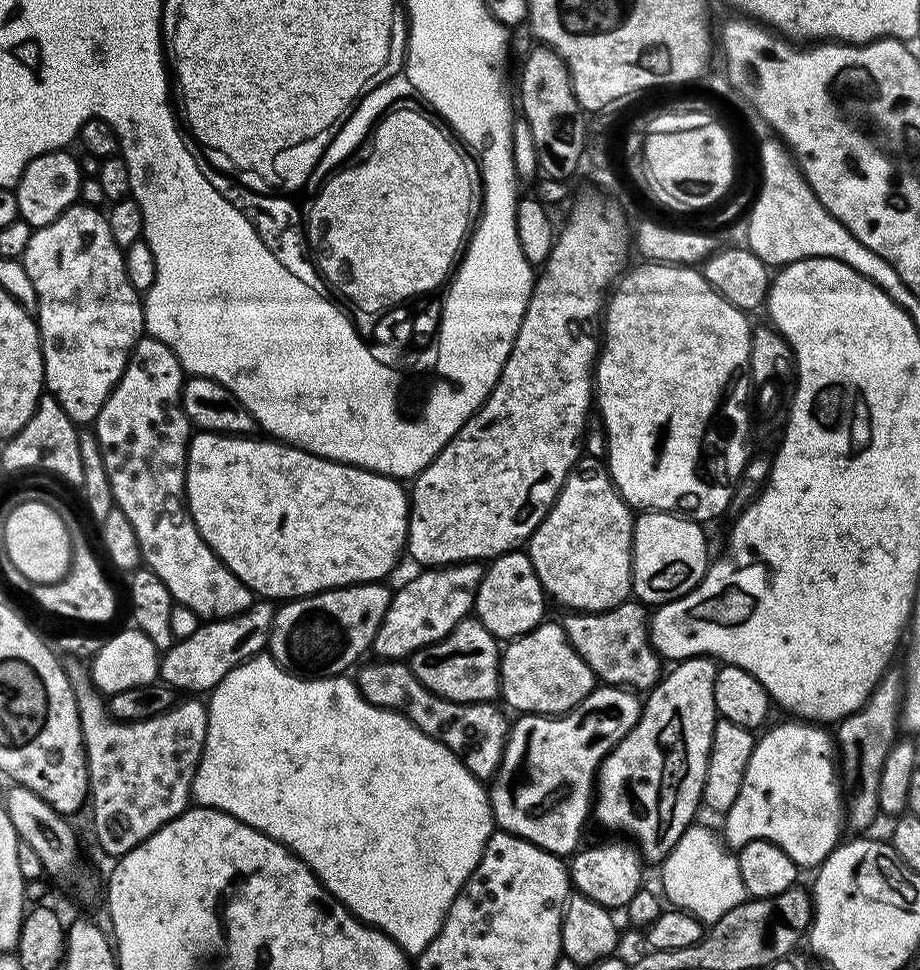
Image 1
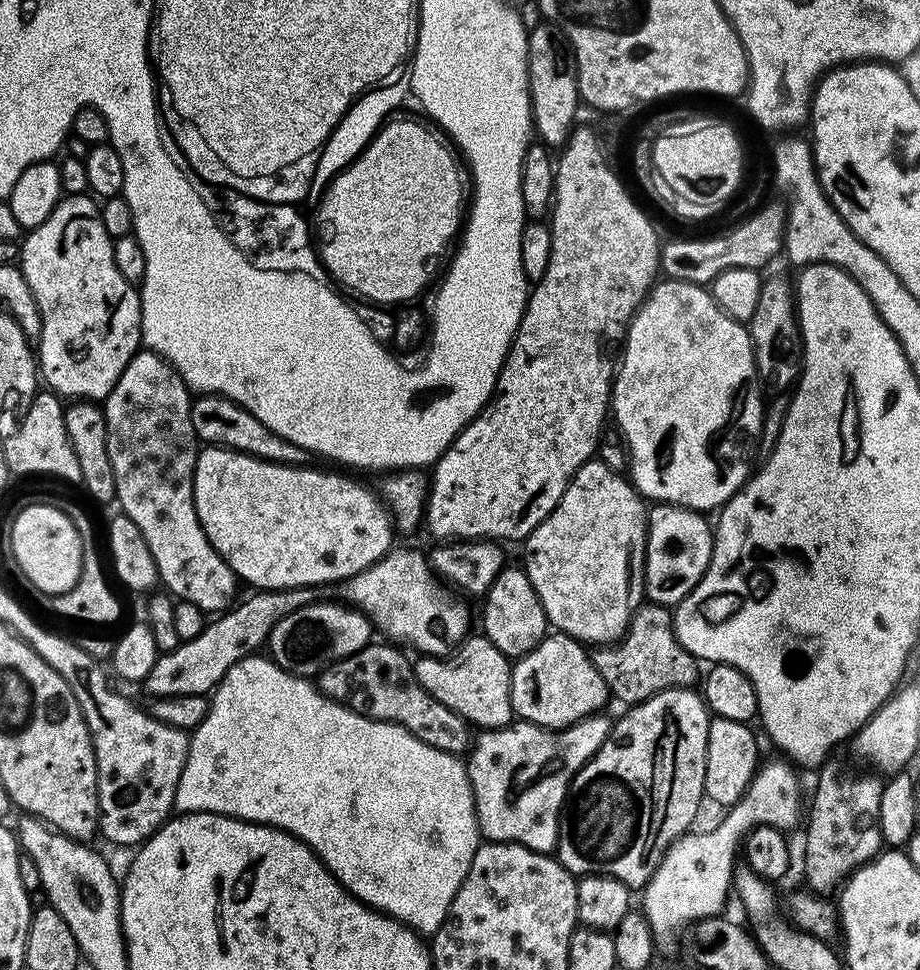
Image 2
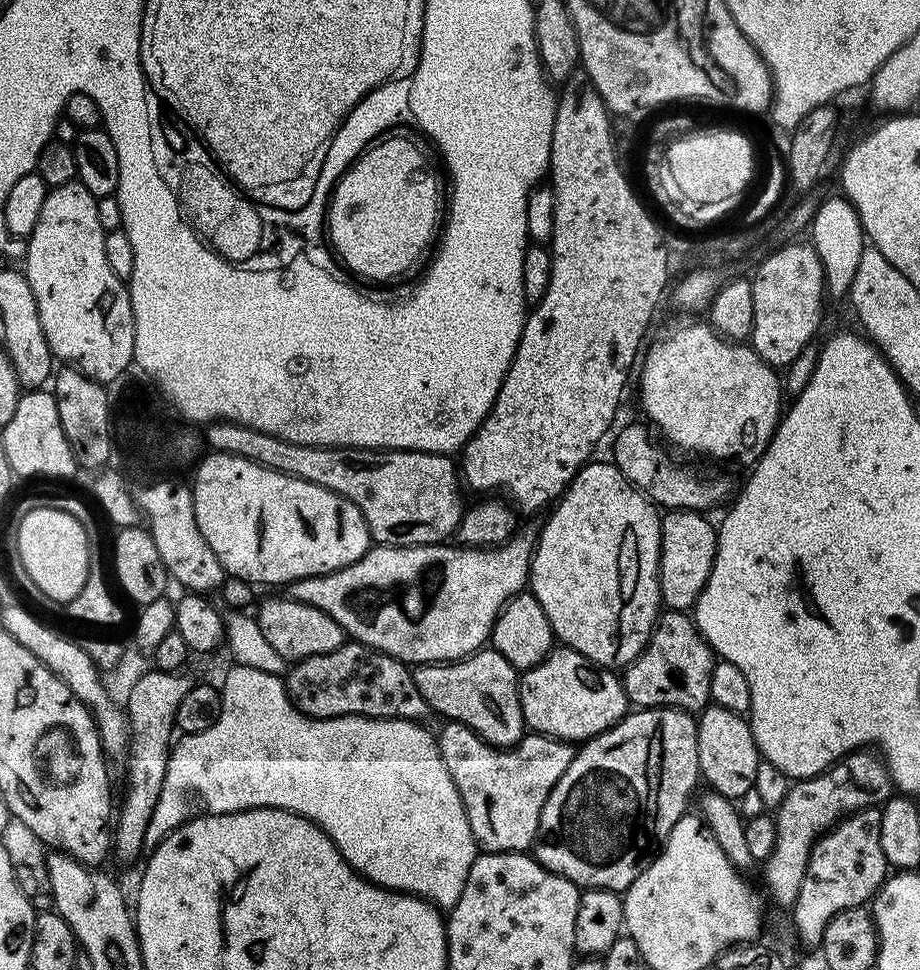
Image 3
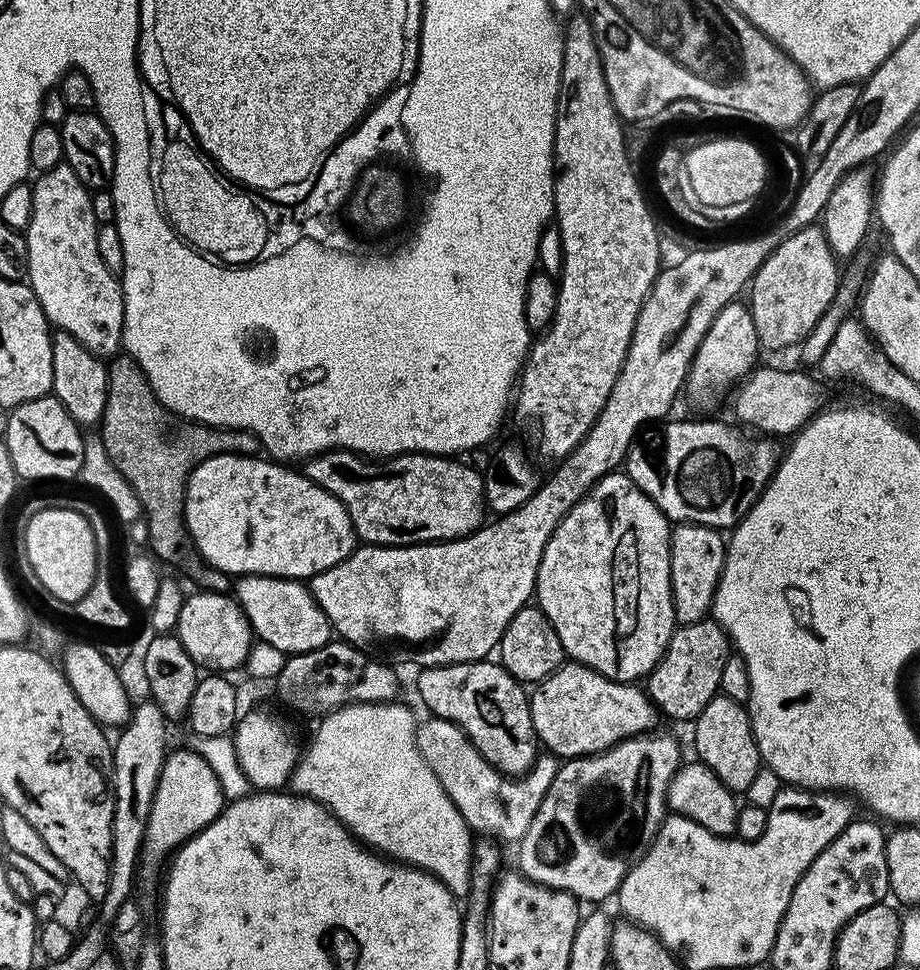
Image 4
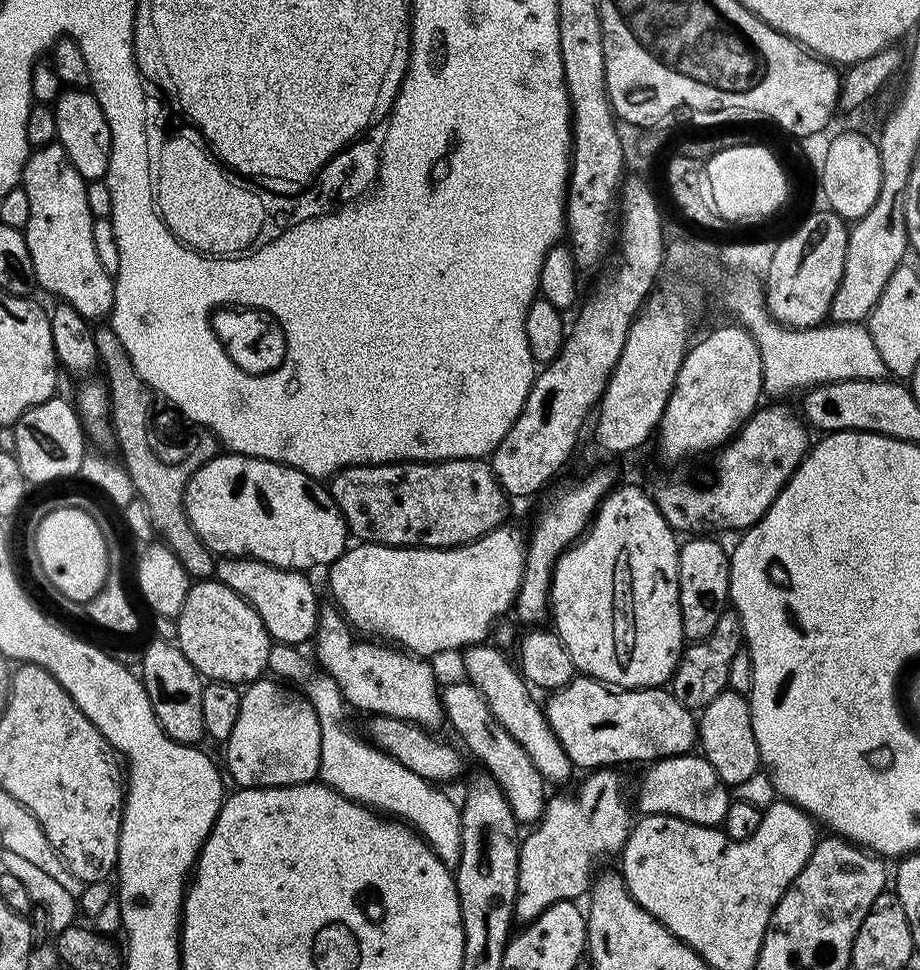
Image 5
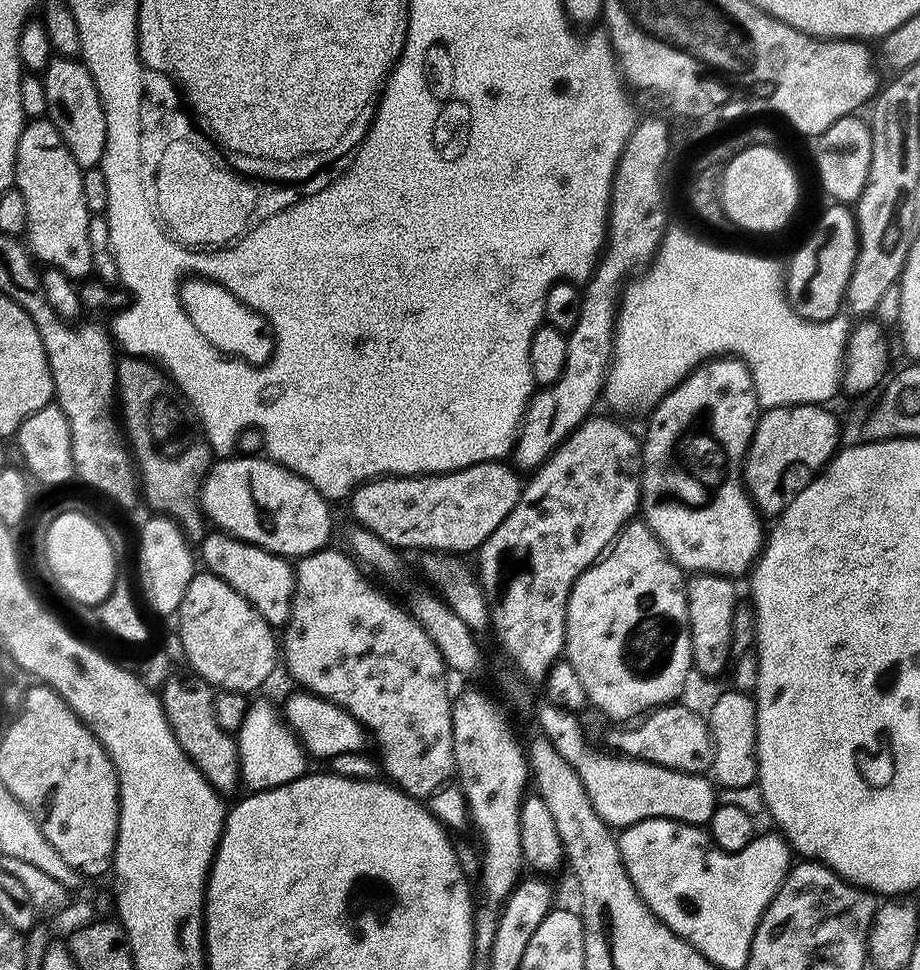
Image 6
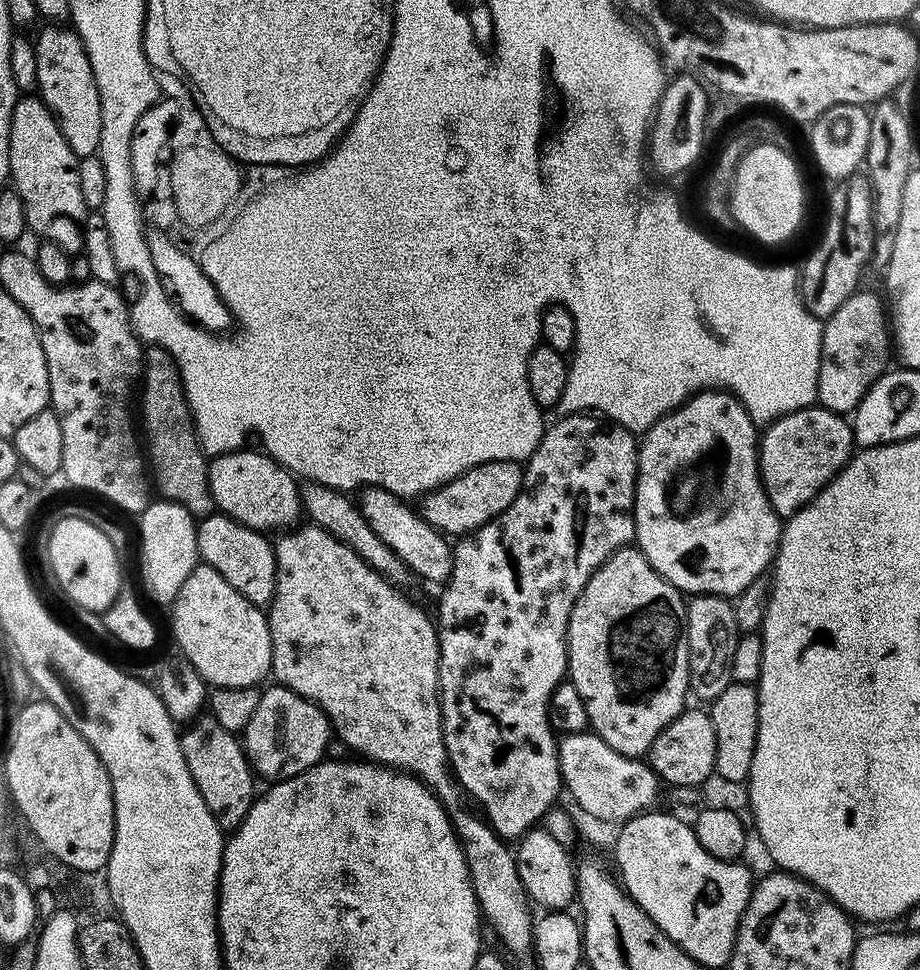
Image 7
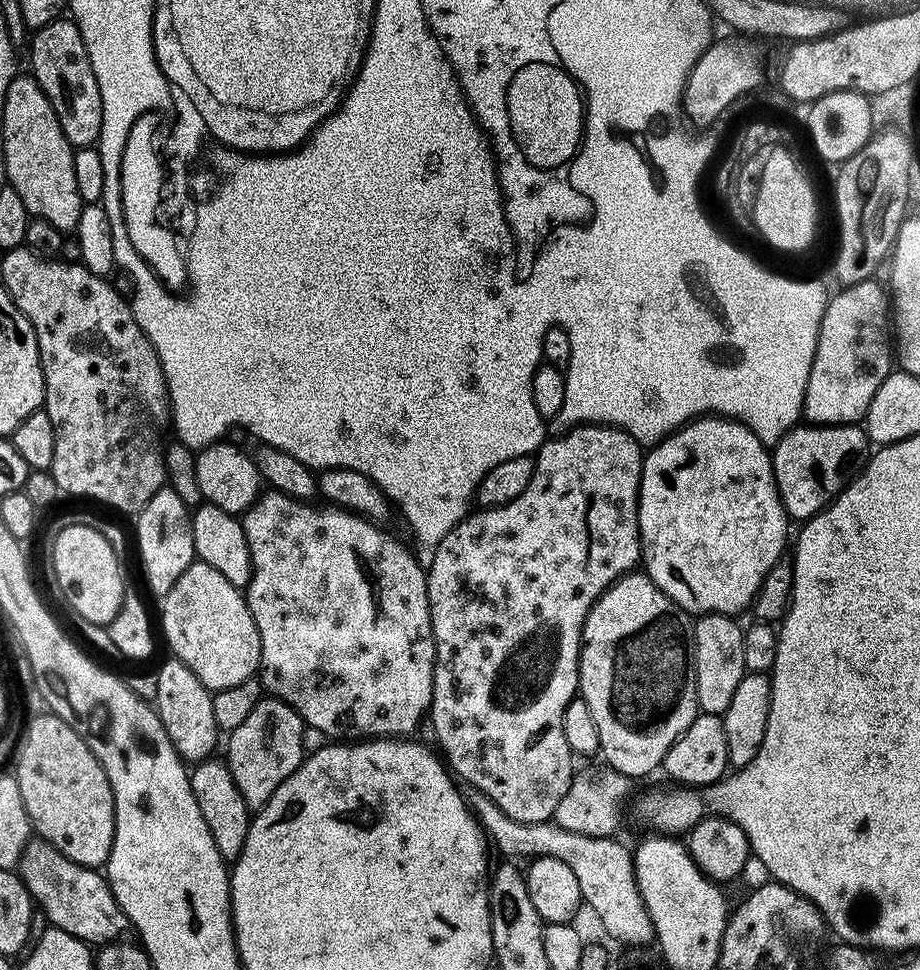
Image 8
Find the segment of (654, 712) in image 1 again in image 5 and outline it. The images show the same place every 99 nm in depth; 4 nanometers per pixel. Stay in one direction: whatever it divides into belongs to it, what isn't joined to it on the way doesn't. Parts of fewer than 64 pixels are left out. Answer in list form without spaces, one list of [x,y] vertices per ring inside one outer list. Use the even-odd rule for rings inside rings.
[[[602,768],[599,770],[592,770],[587,773],[588,776],[580,784],[580,789],[577,790],[573,796],[556,796],[547,801],[544,806],[544,815],[540,817],[538,823],[531,829],[532,832],[528,837],[523,837],[520,845],[520,861],[518,862],[518,890],[516,891],[516,914],[515,919],[520,922],[527,922],[530,920],[536,920],[543,912],[550,906],[554,906],[558,902],[563,900],[575,900],[579,901],[581,897],[585,895],[591,889],[592,881],[597,875],[598,867],[596,863],[599,862],[603,856],[616,856],[619,857],[624,850],[624,843],[628,840],[628,835],[632,832],[632,825],[634,823],[634,815],[628,809],[628,800],[624,797],[624,784],[620,781],[619,771],[612,768]]]

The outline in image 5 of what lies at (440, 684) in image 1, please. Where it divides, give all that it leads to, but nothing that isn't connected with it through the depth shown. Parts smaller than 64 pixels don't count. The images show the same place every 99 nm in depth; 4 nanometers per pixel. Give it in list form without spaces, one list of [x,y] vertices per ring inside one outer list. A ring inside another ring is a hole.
[[[467,682],[443,685],[442,703],[447,723],[452,723],[453,730],[464,739],[465,746],[488,767],[485,768],[487,775],[493,776],[504,791],[517,825],[535,825],[544,815],[546,781],[542,774],[538,774],[538,766],[530,762],[530,754],[526,754],[526,750],[494,718],[486,698],[482,698],[474,685]]]

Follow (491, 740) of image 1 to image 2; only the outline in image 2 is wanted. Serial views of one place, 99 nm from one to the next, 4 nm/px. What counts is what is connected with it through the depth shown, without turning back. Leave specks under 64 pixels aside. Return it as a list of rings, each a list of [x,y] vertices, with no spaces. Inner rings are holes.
[[[392,642],[383,643],[367,644],[362,650],[350,654],[350,658],[328,665],[318,677],[322,695],[344,704],[360,716],[402,726],[414,734],[414,738],[426,742],[426,746],[453,754],[467,753],[474,739],[468,721],[450,710],[450,706],[442,706],[434,694],[420,685],[413,661],[408,661],[409,653],[403,647]]]

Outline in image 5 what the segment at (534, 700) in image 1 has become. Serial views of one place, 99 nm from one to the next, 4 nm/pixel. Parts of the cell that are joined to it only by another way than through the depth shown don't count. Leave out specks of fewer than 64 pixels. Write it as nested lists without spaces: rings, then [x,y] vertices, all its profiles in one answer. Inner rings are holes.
[[[580,674],[549,696],[548,704],[546,700],[543,705],[544,717],[577,769],[599,770],[639,760],[657,762],[668,756],[686,755],[697,747],[697,717],[667,687],[613,690]]]

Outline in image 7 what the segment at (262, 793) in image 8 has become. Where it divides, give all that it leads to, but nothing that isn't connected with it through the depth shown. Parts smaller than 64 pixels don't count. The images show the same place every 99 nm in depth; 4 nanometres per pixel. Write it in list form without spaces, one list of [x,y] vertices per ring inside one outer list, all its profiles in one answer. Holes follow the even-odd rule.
[[[273,683],[272,688],[264,688],[258,698],[258,707],[254,710],[254,715],[250,717],[250,722],[242,733],[242,743],[244,753],[248,756],[248,763],[252,765],[253,773],[261,781],[279,782],[289,780],[306,770],[310,770],[321,760],[325,759],[328,743],[334,740],[332,723],[328,716],[317,704],[294,694],[294,690],[284,688],[281,684]]]

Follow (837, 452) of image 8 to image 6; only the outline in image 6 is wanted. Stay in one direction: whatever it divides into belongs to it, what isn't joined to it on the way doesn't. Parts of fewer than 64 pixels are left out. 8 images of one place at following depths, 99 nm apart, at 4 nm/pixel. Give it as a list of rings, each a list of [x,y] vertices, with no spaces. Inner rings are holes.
[[[791,404],[759,413],[748,454],[744,457],[742,475],[748,496],[761,517],[779,516],[780,496],[797,496],[836,455],[842,444],[840,424],[828,410],[819,404]]]

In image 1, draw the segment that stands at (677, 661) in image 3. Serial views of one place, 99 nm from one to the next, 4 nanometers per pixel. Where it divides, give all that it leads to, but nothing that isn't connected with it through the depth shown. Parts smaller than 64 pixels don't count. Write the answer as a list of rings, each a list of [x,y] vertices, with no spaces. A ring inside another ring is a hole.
[[[623,600],[618,606],[605,612],[568,610],[563,614],[565,616],[559,617],[558,622],[563,626],[570,646],[574,646],[586,666],[590,666],[593,677],[601,685],[626,688],[644,694],[660,683],[662,660],[652,648],[652,640],[648,637],[650,612],[639,600]]]

